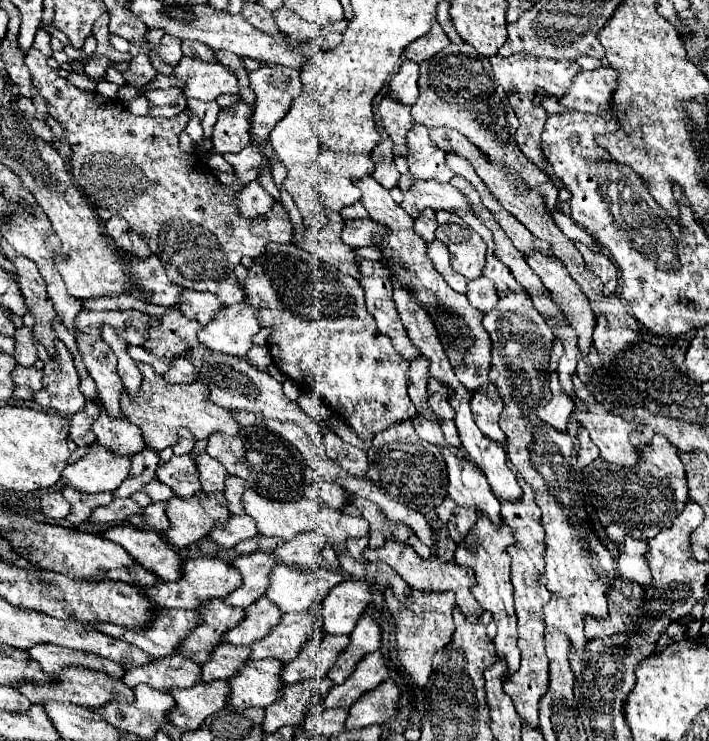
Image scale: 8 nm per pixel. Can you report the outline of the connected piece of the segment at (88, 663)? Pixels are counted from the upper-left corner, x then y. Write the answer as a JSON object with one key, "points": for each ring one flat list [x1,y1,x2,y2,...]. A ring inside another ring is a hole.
{"points":[[41,643,31,649,25,649,25,653,31,659,35,659,43,667,43,671,47,671,49,675,59,675,59,671,69,665,81,665,81,667,105,671,107,675,115,679,123,677,123,667,119,667,115,661,103,659,99,655,87,655,85,651,71,651,65,647,51,645,51,643]]}

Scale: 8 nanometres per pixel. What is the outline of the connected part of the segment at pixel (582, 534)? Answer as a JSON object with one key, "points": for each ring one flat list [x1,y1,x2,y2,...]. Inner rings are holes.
{"points":[[417,181,413,187,405,193,405,199,401,207,411,215,419,217,419,213,425,207,431,207,433,211,445,209,451,213,457,213,469,227,473,227,489,245,487,251,487,265,485,265,485,277,489,277,499,293,499,305,485,313,483,325,487,333,493,339,493,359,495,363,495,351,503,351,503,367,507,367,507,373,511,371,511,381,497,387,505,409,501,413,499,425,507,435,507,455,515,469,521,473,521,477,535,487,535,503,541,509,541,525,545,529,545,573,539,577,547,589,551,591,551,601,543,607,545,623,547,627,555,627,569,635,571,647,577,655,583,655,587,647,587,637,583,633,585,617,607,617,607,591,611,589,611,583,617,577,615,561,611,551,603,545,603,541,597,537,595,527,587,515,585,509,585,497,577,489,577,467,575,467,575,453,573,453,573,441,567,433,559,433,553,427,547,427,541,419,537,419,537,407,541,401,551,397,549,391,549,353,553,347,553,333,551,327,543,321,543,317,535,311,531,297,527,297,527,291,519,287,511,271,507,271,507,265,497,259,493,235,489,229,483,227,483,223,477,221,475,215,471,215,471,205,467,203,467,197,455,191,451,183,437,183,437,181],[547,451,571,451,567,459,539,459,539,455,547,455]]}

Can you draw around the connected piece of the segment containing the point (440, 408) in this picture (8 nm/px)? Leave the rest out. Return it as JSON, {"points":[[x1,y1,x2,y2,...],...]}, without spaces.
{"points":[[427,395,427,403,441,419,451,419,451,405,447,403,447,395]]}

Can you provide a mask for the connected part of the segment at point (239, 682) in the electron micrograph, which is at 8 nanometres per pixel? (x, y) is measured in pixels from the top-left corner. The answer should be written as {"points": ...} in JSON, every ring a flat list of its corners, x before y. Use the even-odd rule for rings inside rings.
{"points":[[247,659,239,673,227,681,227,705,235,709,271,705,283,687,279,679,281,667,283,665,277,659]]}

